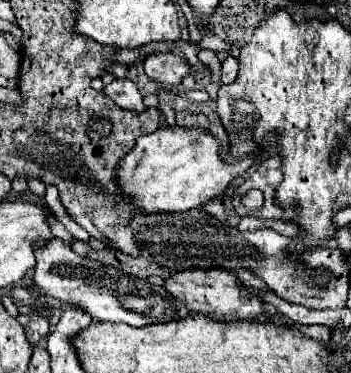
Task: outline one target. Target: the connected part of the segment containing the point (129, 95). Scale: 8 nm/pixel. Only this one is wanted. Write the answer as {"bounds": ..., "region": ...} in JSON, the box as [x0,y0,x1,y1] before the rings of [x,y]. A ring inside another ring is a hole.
{"bounds":[103,78,145,112],"region":[[[117,78],[113,80],[109,86],[103,88],[103,94],[109,96],[119,108],[125,110],[133,110],[133,112],[143,112],[145,104],[143,104],[143,96],[137,90],[137,84],[129,78]]]}

